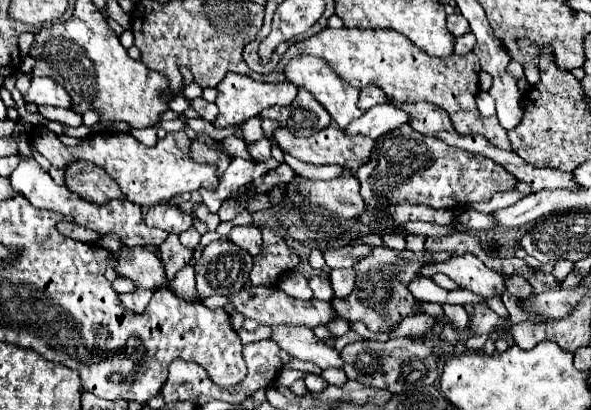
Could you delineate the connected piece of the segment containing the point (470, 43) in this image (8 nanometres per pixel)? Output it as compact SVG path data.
M465 34L461 38L457 38L457 44L455 44L455 52L457 54L467 54L471 52L475 46L475 36L473 34Z

